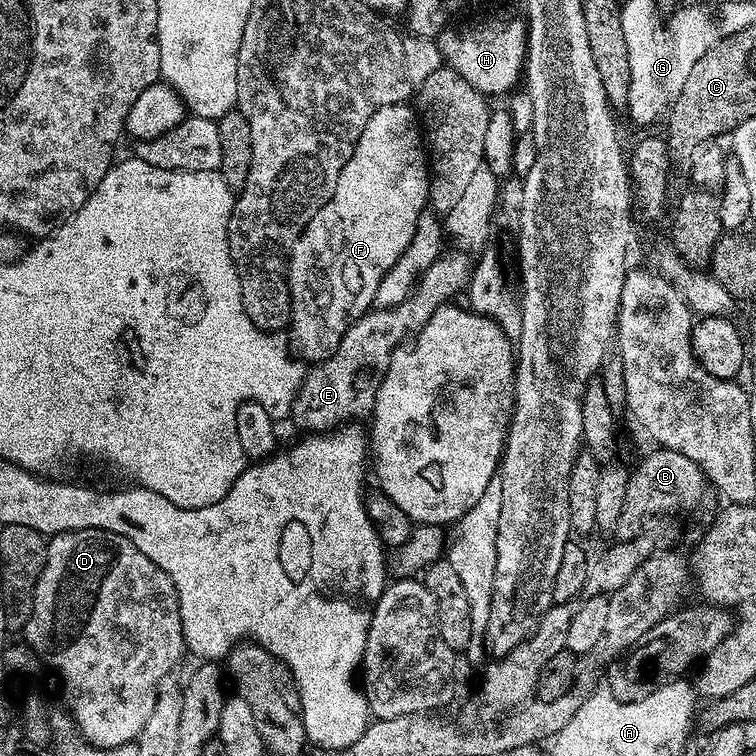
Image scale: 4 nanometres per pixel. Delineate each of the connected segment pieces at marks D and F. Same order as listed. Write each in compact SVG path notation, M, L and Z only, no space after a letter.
M97 528L78 530L77 532L62 532L48 540L48 557L44 563L42 574L34 590L34 610L26 622L22 633L23 643L27 644L41 661L45 660L54 671L60 675L60 684L64 687L64 700L67 711L80 735L94 746L109 748L122 746L138 740L140 731L153 713L155 696L159 692L159 684L173 670L180 652L185 651L184 635L182 634L182 618L178 610L178 594L174 582L157 564L150 562L138 546L131 544L125 536L113 532L103 532Z
M407 103L382 106L382 110L378 110L370 122L366 122L366 130L362 130L350 162L342 166L342 174L338 174L338 186L334 186L330 202L326 202L326 206L322 206L322 210L310 218L288 253L288 289L292 313L286 335L291 351L301 361L319 362L330 358L349 326L373 307L378 282L382 282L390 266L394 266L406 246L410 246L418 218L425 215L429 207L428 181L429 157L422 139L417 109Z

